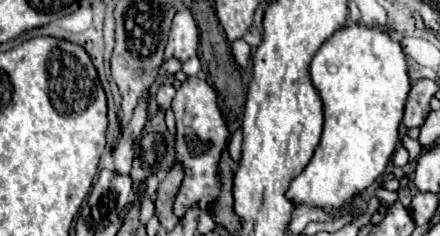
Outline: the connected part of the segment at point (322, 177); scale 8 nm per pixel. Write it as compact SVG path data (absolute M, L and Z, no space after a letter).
M348 22L320 46L310 64L310 78L324 104L324 130L312 160L286 194L294 204L342 208L386 170L396 150L398 126L412 88L408 64L402 44L388 30Z

